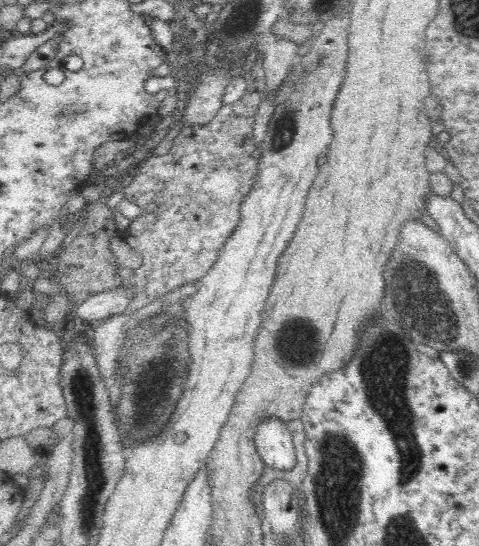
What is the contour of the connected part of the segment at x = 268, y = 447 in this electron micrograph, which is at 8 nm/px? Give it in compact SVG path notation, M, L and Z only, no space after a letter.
M264 417L255 430L254 442L258 454L268 466L290 470L296 464L292 435L280 418Z

